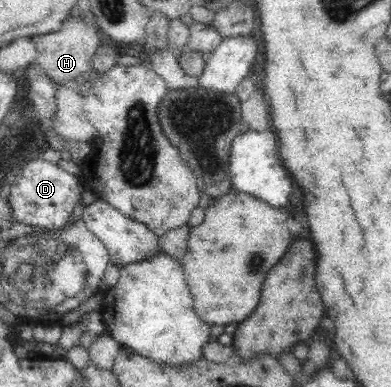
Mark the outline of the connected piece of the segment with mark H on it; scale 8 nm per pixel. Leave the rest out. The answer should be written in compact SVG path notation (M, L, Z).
M69 17L59 30L34 36L32 41L36 48L35 62L45 71L46 76L55 86L73 87L85 78L91 77L93 55L100 42L97 28L85 25L81 17Z

